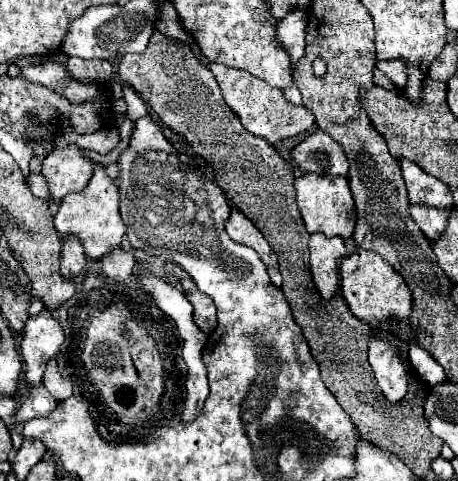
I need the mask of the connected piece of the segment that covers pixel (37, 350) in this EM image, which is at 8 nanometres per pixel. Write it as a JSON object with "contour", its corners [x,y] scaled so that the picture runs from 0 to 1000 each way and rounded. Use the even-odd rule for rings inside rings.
{"contour":[[[92,642],[79,659],[66,659],[48,684],[44,738],[52,751],[52,792],[70,805],[92,796],[92,775],[105,746],[122,742],[140,692],[105,642]]]}

